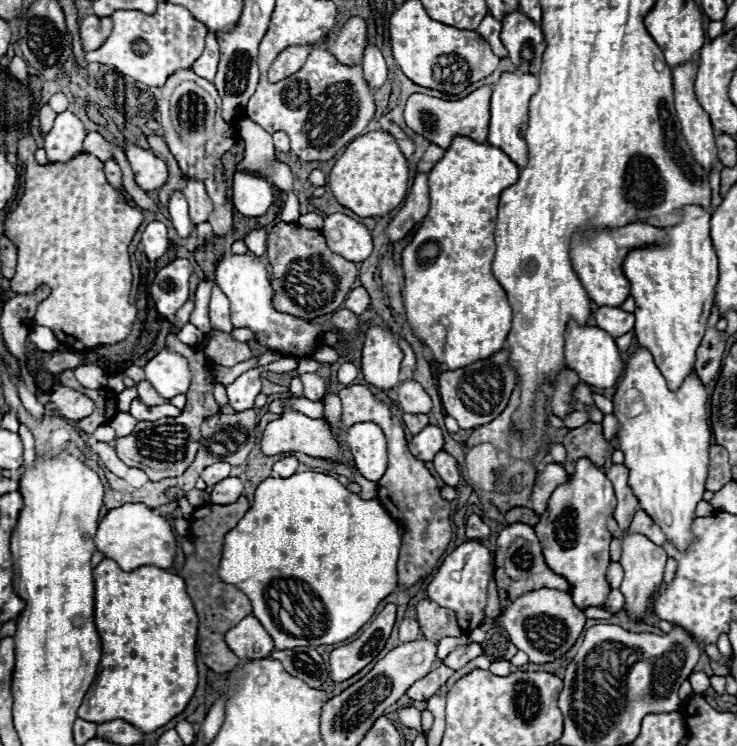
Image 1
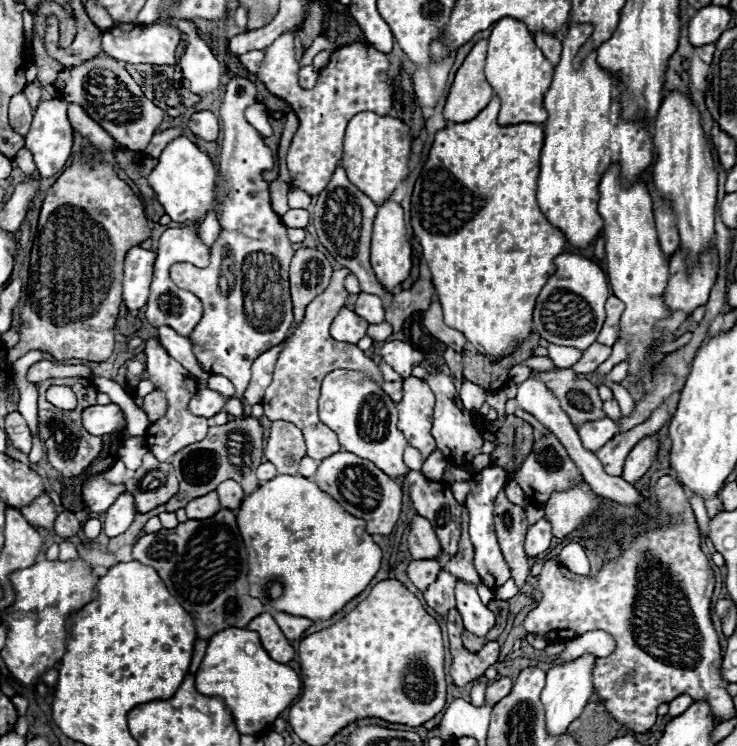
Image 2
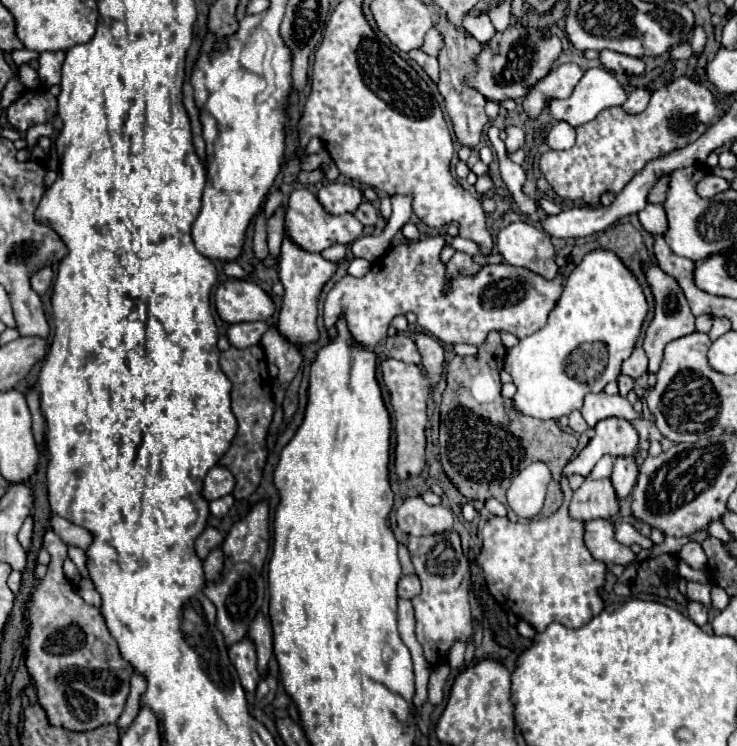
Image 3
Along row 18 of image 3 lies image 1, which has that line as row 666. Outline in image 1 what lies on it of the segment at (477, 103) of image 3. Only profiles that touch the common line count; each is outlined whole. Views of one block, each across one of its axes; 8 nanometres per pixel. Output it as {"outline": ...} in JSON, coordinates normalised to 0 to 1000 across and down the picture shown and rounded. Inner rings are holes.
{"outline":[[[597,890],[597,893],[589,895],[575,912],[567,912],[564,917],[559,917],[559,922],[554,922],[551,933],[559,936],[559,938],[575,941],[575,938],[581,938],[583,933],[589,933],[589,928],[592,928],[613,903],[616,903],[613,895]]]}

